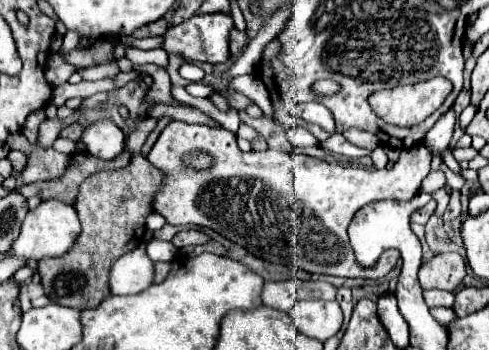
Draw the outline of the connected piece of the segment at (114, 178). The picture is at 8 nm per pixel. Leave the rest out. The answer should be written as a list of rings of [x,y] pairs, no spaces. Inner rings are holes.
[[[143,119],[127,137],[127,147],[133,159],[127,167],[117,171],[99,171],[83,181],[75,199],[75,211],[81,219],[81,235],[71,251],[63,257],[49,257],[39,261],[39,275],[45,295],[59,305],[75,309],[97,307],[103,297],[109,295],[109,269],[119,255],[135,249],[145,235],[145,217],[151,209],[151,195],[161,185],[163,173],[155,169],[145,157],[141,157],[141,145],[153,131],[155,119]]]

